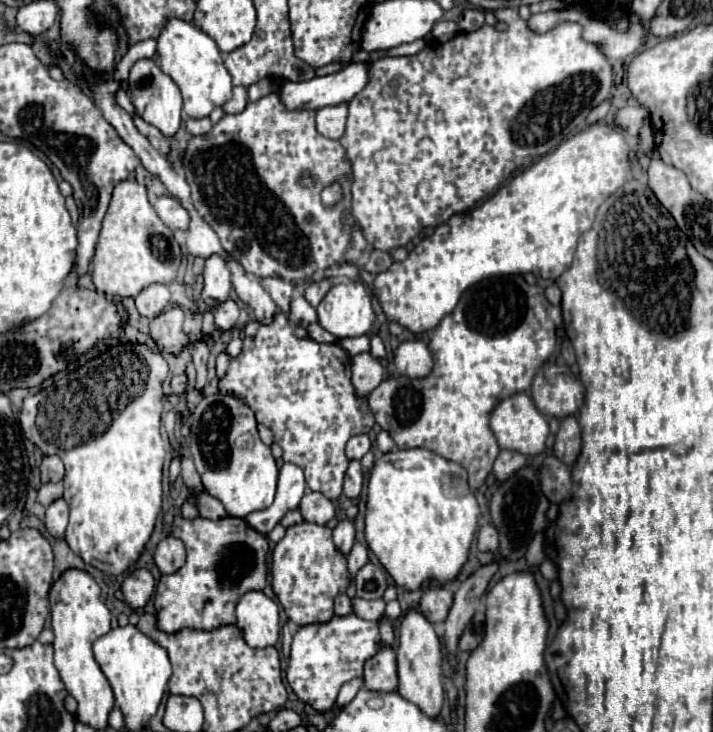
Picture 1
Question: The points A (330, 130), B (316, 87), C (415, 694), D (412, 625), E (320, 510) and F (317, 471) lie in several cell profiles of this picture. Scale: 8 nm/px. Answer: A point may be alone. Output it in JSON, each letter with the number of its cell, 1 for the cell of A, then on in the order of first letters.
{"A":1,"B":2,"C":3,"D":3,"E":4,"F":5}

